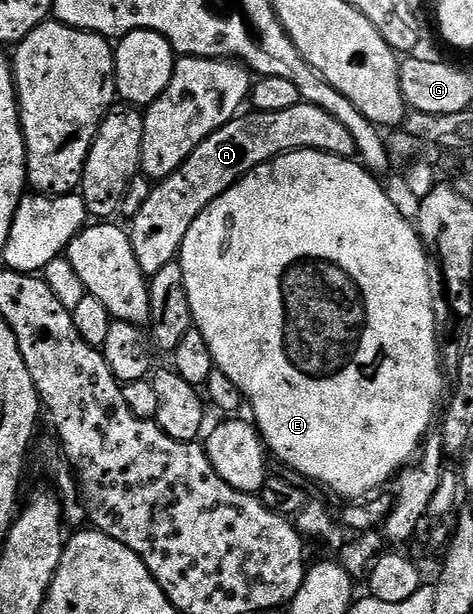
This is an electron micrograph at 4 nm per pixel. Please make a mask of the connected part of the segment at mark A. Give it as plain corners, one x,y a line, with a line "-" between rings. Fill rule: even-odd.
301,102
286,110
252,110
249,113
249,116
237,115
236,119
226,122
226,126
211,132
192,151
190,158
186,158
186,162
174,170
174,174
153,187
150,198
142,202
142,210
131,217
134,258
138,260
145,277
158,274
162,266
173,263
179,257
186,230
190,230
194,218
198,218
198,214
202,214
202,210
208,208
214,198
266,161
286,152
299,152
306,148
315,152
329,152
332,156
356,156
350,130
346,130
346,126
342,126
334,114
326,114
326,110
318,110
318,106

